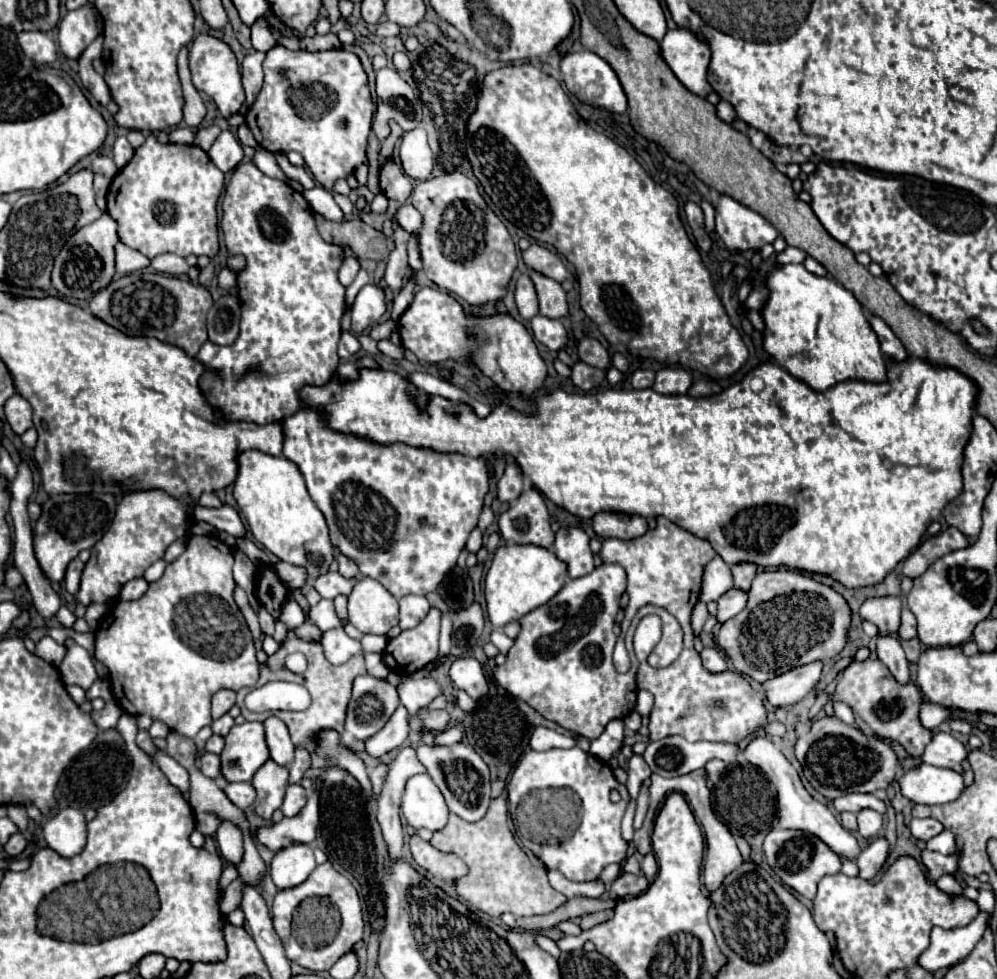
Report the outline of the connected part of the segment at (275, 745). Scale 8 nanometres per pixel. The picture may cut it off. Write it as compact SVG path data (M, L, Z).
M269 716L263 722L263 726L265 726L265 740L271 758L281 766L289 766L293 762L293 750L291 750L291 738L287 726L283 726L283 722L277 716Z

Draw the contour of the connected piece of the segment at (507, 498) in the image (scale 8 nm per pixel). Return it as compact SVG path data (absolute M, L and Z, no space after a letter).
M509 462L505 468L505 474L497 482L497 500L499 502L511 502L511 500L519 498L521 488L523 488L521 470L513 462Z

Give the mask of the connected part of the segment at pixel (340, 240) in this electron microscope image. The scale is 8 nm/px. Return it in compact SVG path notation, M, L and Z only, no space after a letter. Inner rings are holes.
M315 214L319 234L323 240L333 244L345 244L349 246L359 260L381 260L389 254L389 238L385 238L383 232L377 232L375 228L367 226L363 220L343 220L333 222L323 218L321 214Z

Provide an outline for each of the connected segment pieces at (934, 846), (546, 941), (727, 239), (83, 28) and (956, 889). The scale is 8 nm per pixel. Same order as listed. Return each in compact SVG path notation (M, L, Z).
M943 830L941 834L937 834L935 838L931 838L931 840L927 842L927 850L941 852L941 854L945 854L945 856L951 856L951 854L957 850L955 836L953 836L949 830Z
M535 936L535 940L537 940L537 942L539 942L539 946L541 946L543 950L547 950L553 958L559 958L559 956L561 956L559 946L557 946L551 938L545 938L545 936Z
M721 196L719 204L715 206L715 230L725 246L731 250L761 250L765 244L771 244L779 236L769 220L729 196Z
M89 6L67 12L67 16L59 24L59 46L65 58L79 60L85 48L99 34L93 10Z
M943 874L943 876L937 880L937 886L939 886L941 890L947 890L949 894L961 894L961 892L963 892L959 880L957 880L955 876L951 876L951 874Z

